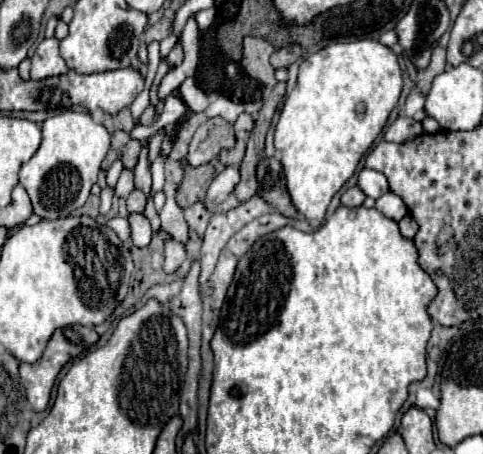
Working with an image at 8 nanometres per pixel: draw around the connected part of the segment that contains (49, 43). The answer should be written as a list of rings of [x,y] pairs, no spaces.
[[[52,37],[52,39],[44,39],[36,47],[36,53],[32,57],[32,71],[30,71],[34,81],[42,81],[46,77],[56,77],[56,75],[68,73],[68,67],[58,53],[58,45],[60,45],[60,41],[56,37]]]

